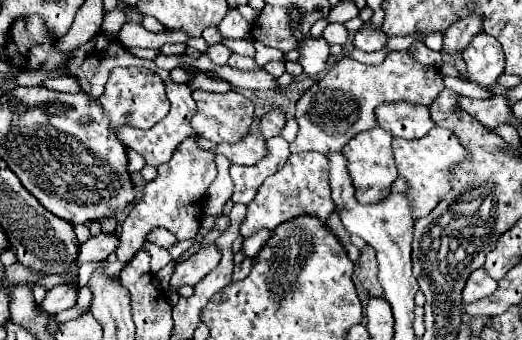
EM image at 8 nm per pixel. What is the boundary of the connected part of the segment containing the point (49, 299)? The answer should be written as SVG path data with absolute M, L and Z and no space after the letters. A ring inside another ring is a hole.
M63 284L63 286L55 286L47 292L45 300L41 302L43 310L51 312L51 314L59 314L63 310L69 310L75 306L79 296L79 288L71 286L71 284Z

